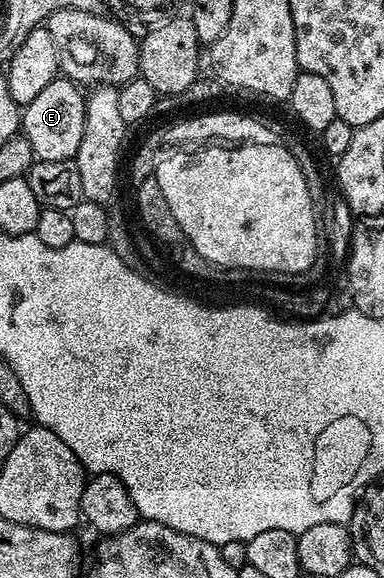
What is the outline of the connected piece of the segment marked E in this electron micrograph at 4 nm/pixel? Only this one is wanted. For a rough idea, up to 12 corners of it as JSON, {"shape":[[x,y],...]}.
{"shape":[[56,78],[21,112],[35,160],[74,160],[85,92]]}

